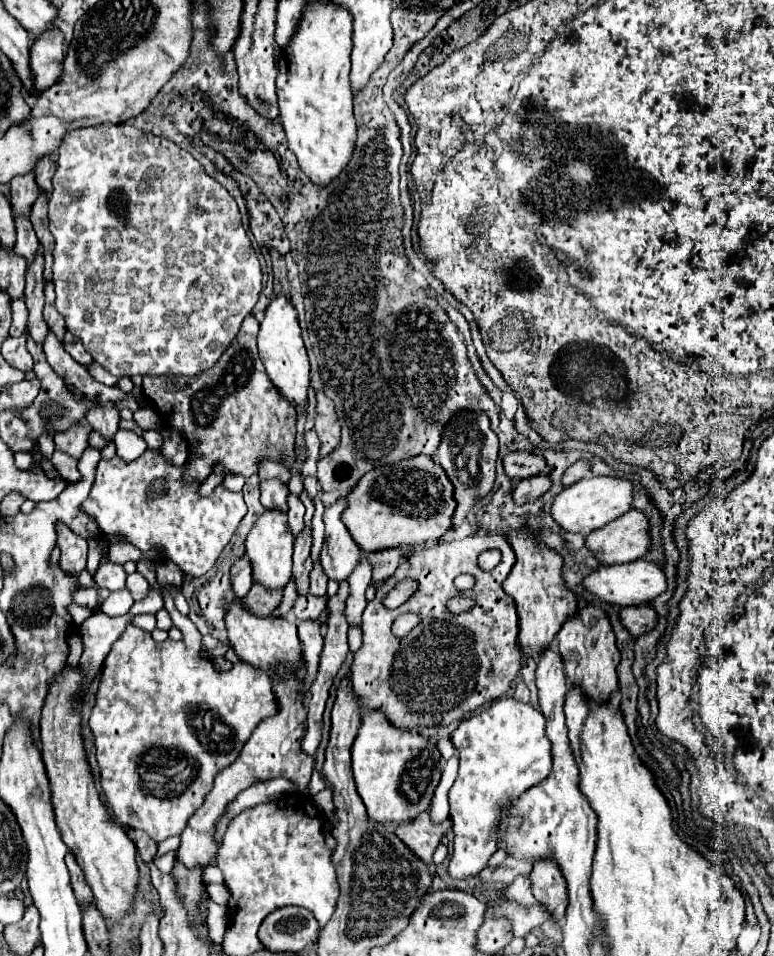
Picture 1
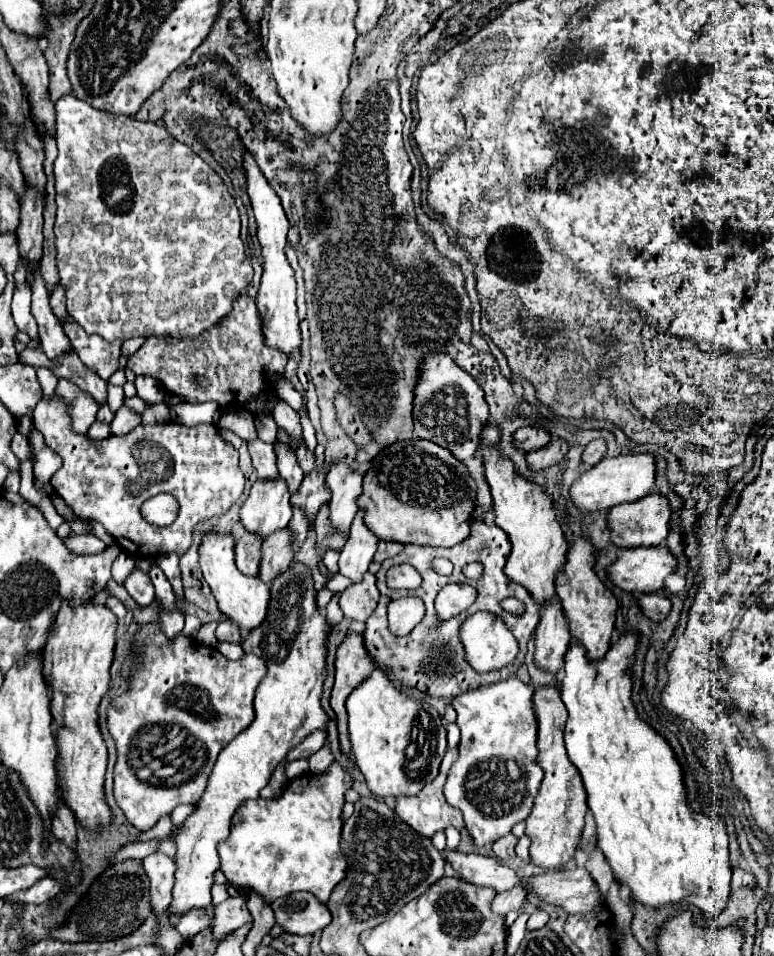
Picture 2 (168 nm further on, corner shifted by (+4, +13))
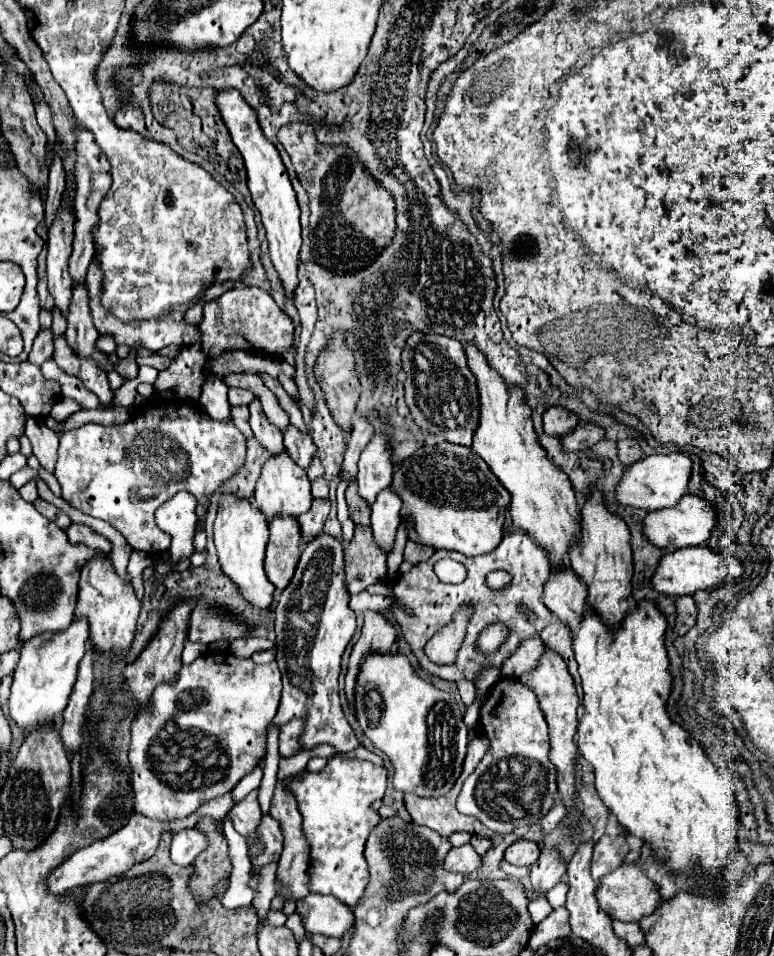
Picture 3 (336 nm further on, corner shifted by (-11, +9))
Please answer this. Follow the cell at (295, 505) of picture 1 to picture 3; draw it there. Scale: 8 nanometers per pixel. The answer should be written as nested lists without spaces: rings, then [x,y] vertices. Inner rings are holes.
[[[288,427],[288,431],[284,433],[284,445],[288,455],[292,457],[292,461],[296,465],[300,465],[302,469],[308,469],[312,459],[316,457],[316,445],[308,435],[298,433],[294,427]]]

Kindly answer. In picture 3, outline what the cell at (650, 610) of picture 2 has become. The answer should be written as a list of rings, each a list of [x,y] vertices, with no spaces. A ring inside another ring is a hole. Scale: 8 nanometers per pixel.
[[[690,595],[676,599],[676,633],[684,635],[696,621],[696,603]]]

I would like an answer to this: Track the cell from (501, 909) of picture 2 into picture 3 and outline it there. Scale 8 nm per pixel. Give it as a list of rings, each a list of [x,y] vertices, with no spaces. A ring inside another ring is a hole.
[[[542,851],[538,861],[530,869],[532,869],[530,875],[532,893],[538,895],[546,895],[556,883],[560,883],[562,875],[566,873],[566,865],[556,851]]]

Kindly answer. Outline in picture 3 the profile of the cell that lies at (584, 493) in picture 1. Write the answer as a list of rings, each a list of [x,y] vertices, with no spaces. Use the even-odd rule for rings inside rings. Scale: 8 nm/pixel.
[[[682,453],[648,455],[648,457],[638,459],[636,463],[624,469],[624,475],[616,485],[618,503],[624,507],[636,507],[636,509],[646,509],[646,511],[676,505],[678,499],[686,493],[688,479],[690,479],[690,465],[692,461]]]

